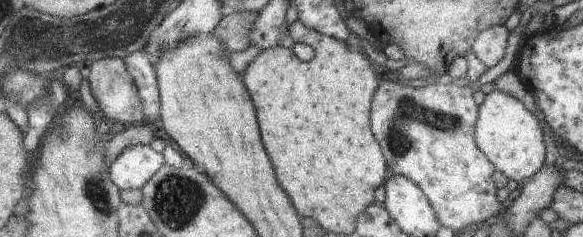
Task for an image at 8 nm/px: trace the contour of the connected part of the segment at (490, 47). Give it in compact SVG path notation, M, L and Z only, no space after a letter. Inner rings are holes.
M504 25L488 27L478 33L470 52L486 68L494 67L504 56L508 35Z

